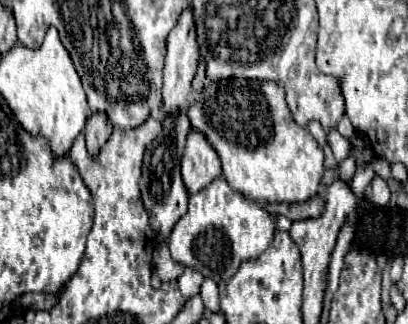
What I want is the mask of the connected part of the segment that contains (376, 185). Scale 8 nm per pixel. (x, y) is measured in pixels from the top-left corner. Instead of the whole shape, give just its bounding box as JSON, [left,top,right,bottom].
[371,178,389,208]

